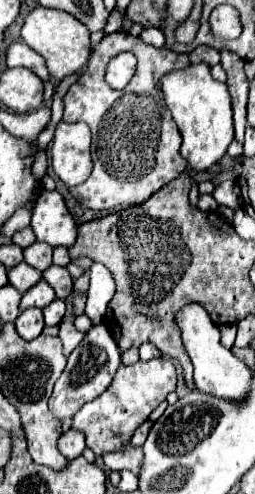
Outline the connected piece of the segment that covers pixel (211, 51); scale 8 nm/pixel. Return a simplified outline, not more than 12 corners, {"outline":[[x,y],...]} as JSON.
{"outline":[[210,46],[192,50],[192,64],[208,62],[210,66],[220,62],[220,52]]}

